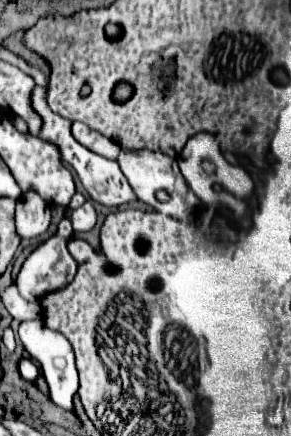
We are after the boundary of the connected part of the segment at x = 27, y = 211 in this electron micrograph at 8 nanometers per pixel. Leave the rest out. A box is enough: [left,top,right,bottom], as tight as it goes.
[16,192,50,238]

